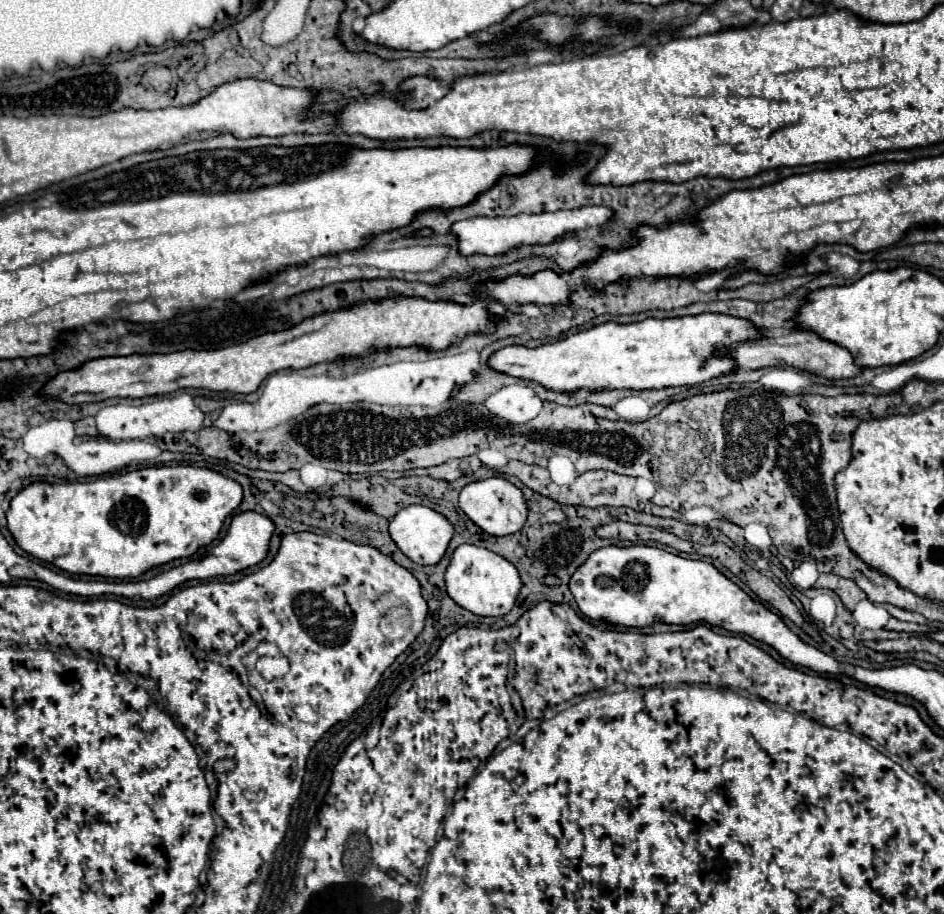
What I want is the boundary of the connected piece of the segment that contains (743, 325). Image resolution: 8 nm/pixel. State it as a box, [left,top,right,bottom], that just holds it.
[487,314,757,392]

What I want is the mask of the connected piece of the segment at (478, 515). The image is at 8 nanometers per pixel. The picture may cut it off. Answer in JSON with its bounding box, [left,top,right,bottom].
[459,476,527,536]

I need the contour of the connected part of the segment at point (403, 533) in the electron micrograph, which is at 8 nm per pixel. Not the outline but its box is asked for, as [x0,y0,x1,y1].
[389,506,453,564]

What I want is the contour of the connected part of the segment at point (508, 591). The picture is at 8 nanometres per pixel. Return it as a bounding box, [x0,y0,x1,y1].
[445,544,521,616]

